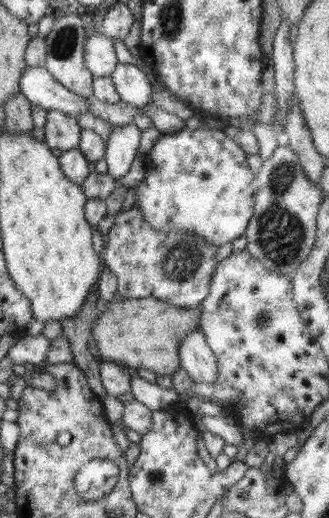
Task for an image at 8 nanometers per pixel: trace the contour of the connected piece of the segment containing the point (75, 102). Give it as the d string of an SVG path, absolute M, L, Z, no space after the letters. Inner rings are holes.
M25 67L19 79L19 88L33 105L47 111L63 111L78 118L89 113L91 107L90 98L68 90L45 67Z

